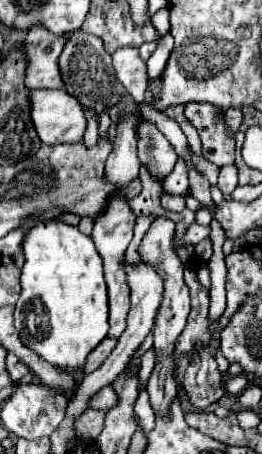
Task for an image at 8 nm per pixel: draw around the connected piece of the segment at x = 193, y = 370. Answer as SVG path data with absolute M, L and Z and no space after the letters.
M186 265L184 267L184 280L190 291L190 315L188 315L188 323L186 329L182 331L182 335L178 337L176 343L176 351L174 351L174 359L176 359L176 379L184 385L192 405L196 409L210 409L216 401L220 401L220 397L224 395L224 385L222 385L222 375L218 371L218 365L214 361L214 349L218 345L218 333L214 335L216 339L212 339L210 331L208 331L208 303L210 303L210 295L208 291L198 283L196 279L196 269Z

